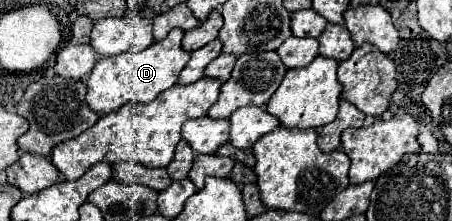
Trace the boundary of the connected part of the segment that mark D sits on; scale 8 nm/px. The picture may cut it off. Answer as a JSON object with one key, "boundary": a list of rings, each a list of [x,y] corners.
{"boundary":[[[175,28],[169,32],[165,40],[151,44],[143,52],[127,52],[119,56],[99,58],[87,80],[87,104],[93,108],[93,112],[103,116],[103,114],[115,112],[119,106],[127,102],[145,104],[155,100],[163,90],[175,86],[179,72],[187,66],[187,60],[189,60],[189,52],[181,48],[181,38],[183,38],[183,32]]]}

